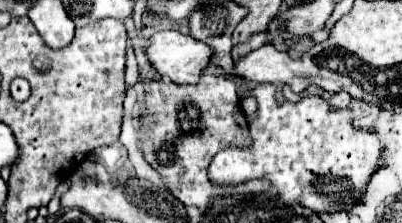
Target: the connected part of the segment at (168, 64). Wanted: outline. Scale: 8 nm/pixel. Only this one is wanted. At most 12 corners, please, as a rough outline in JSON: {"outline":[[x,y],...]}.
{"outline":[[156,31],[150,65],[196,83],[212,49],[180,31]]}

